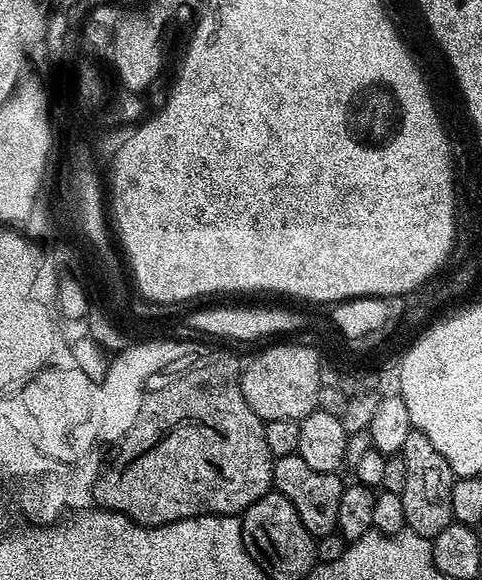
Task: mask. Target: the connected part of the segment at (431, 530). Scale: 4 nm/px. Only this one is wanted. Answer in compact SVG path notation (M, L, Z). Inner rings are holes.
M411 429L401 451L405 462L406 481L403 490L403 503L405 504L405 520L407 530L422 538L434 539L439 533L444 532L453 519L453 484L456 476L449 468L449 460L433 448L429 436L420 430Z

